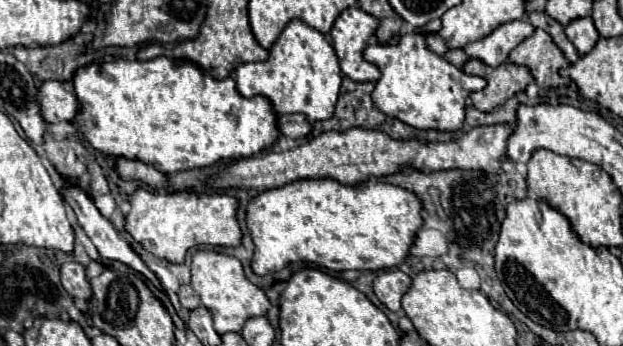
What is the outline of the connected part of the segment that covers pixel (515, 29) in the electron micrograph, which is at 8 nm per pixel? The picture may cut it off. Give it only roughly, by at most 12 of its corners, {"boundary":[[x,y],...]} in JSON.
{"boundary":[[526,19],[504,23],[464,45],[468,57],[498,67],[534,33]]}

